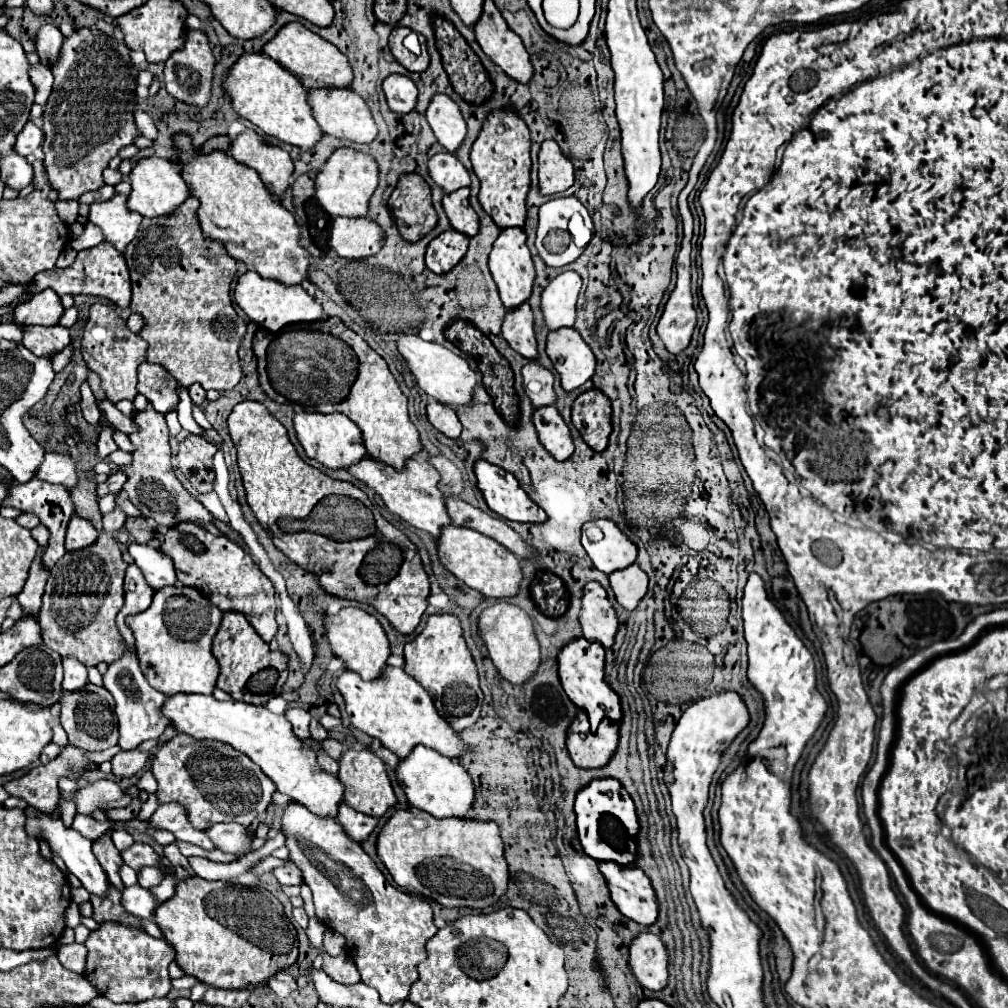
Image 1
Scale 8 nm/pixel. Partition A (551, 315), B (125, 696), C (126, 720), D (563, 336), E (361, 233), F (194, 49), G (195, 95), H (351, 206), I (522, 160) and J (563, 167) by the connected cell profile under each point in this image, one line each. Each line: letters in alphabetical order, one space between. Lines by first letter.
A
B C
D
E
F G
H
I
J

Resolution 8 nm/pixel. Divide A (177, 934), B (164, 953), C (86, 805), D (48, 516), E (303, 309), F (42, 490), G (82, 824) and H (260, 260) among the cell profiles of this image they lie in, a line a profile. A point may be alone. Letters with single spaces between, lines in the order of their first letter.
A
B
C
D F
E
G
H

